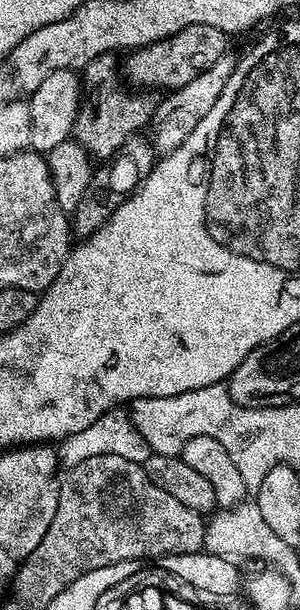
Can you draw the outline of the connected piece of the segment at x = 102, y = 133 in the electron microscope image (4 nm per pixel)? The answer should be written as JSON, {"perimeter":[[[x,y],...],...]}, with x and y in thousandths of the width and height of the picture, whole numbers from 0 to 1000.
{"perimeter":[[[357,85],[313,95],[273,113],[273,162],[247,211],[253,234],[280,241],[297,257],[343,266],[370,264],[397,244],[470,215],[463,210],[503,198],[537,166],[537,159],[503,149],[430,148],[417,143],[407,136],[407,111],[393,98],[387,105],[387,98],[377,87]]]}

